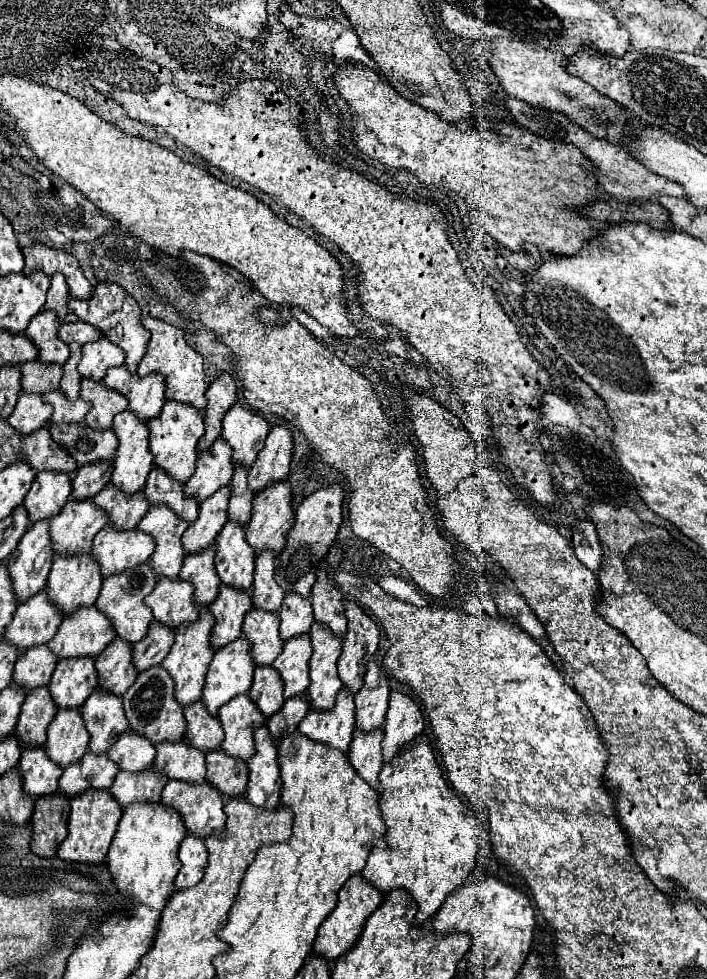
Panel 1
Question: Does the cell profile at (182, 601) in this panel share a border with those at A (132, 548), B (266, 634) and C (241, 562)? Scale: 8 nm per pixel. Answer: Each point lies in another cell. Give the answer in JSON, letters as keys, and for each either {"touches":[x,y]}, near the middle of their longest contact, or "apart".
{"A":"apart","B":"apart","C":"apart"}

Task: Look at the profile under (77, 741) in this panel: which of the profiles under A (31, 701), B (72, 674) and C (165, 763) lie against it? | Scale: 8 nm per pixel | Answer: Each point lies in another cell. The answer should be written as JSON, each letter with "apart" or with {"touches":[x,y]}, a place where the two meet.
{"A":{"touches":[48,725]},"B":{"touches":[69,708]},"C":"apart"}

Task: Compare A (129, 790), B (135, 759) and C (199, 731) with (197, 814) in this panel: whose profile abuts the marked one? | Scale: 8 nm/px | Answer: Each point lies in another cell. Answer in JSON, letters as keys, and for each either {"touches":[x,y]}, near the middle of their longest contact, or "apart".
{"A":{"touches":[162,789]},"B":"apart","C":"apart"}

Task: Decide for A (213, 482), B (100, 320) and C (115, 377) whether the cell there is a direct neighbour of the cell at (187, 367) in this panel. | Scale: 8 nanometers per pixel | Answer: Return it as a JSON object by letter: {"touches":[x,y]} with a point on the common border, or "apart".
{"A":"apart","B":{"touches":[146,345]},"C":{"touches":[161,375]}}

